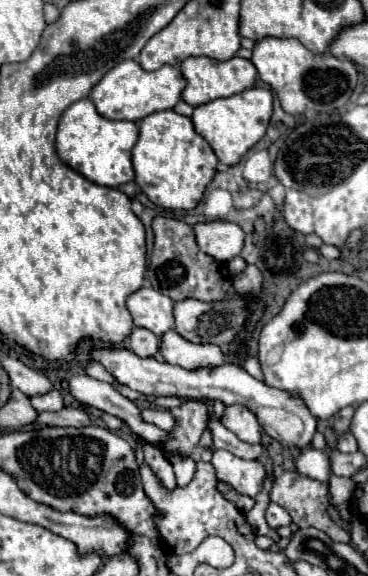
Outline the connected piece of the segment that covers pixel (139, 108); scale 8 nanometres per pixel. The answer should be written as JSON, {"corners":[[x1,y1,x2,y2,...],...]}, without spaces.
{"corners":[[122,60,112,70,108,70,100,82,92,88,92,102,100,116,108,120,142,120,148,114,174,108,180,100,180,94,186,86,186,80,180,74,178,66,162,66,160,70,148,72,140,68,136,60]]}

